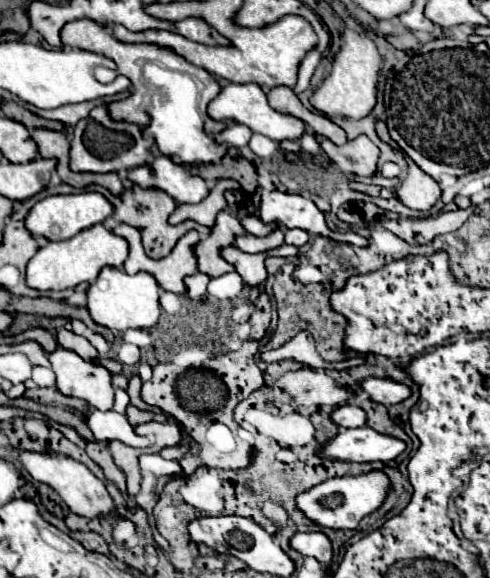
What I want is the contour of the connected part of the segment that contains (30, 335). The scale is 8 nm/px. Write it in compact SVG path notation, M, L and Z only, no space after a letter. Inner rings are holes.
M30 328L28 332L24 332L26 340L38 340L38 344L46 350L46 352L54 352L58 348L58 342L54 338L52 332L44 330L44 328Z

